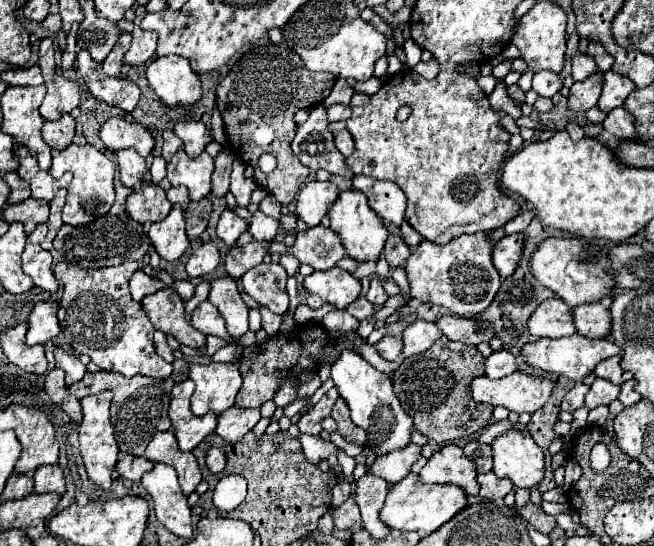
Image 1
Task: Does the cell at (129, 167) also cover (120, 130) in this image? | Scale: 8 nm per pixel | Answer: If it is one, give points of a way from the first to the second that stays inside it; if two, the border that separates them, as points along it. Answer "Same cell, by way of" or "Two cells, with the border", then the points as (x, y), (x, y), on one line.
Two cells, with the border (116, 153), (118, 150), (133, 148), (134, 150), (136, 150), (136, 152), (138, 152), (138, 154), (140, 154), (140, 156), (143, 156), (145, 159)

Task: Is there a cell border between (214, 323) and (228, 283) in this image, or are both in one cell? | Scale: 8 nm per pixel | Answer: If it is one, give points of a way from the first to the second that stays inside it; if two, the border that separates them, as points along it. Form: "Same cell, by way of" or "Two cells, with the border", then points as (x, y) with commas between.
Two cells, with the border (208, 300), (216, 306), (222, 318), (226, 321), (228, 334), (237, 339)

